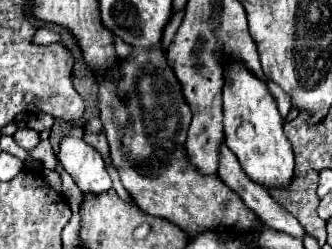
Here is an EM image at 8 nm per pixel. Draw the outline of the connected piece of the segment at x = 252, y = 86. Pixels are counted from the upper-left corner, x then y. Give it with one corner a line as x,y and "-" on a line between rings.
224,58
220,66
224,70
224,142
236,154
248,178
266,188
284,186
284,182
292,178
294,154
288,138
282,132
284,120
278,112
276,98
270,94
268,86
264,86
264,82
244,66
244,62

